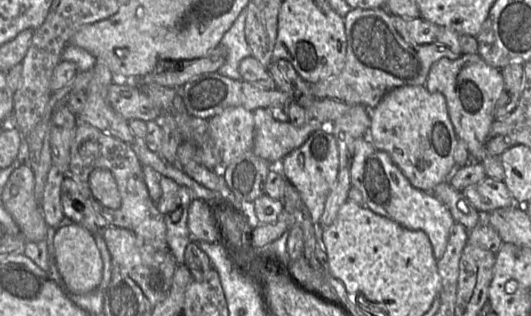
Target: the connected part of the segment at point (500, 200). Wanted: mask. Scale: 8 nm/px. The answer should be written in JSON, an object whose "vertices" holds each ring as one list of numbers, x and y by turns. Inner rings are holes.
{"vertices":[[485,177,482,181,467,186,461,192,483,215,515,204,504,181,497,181,490,177]]}

